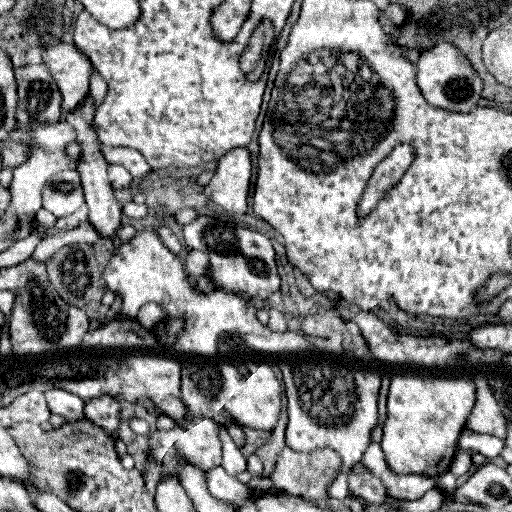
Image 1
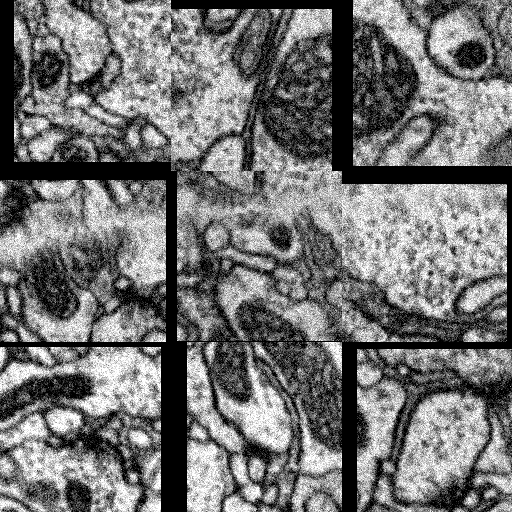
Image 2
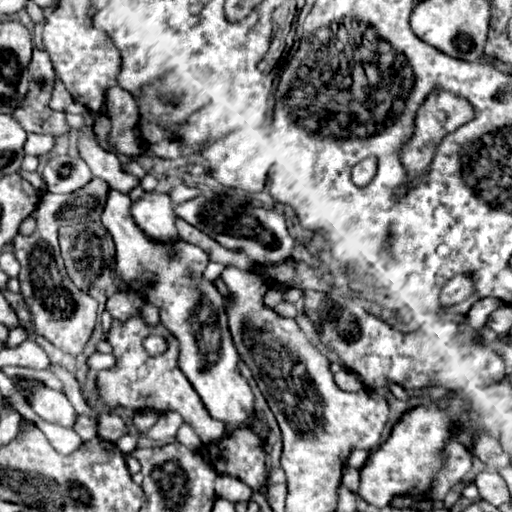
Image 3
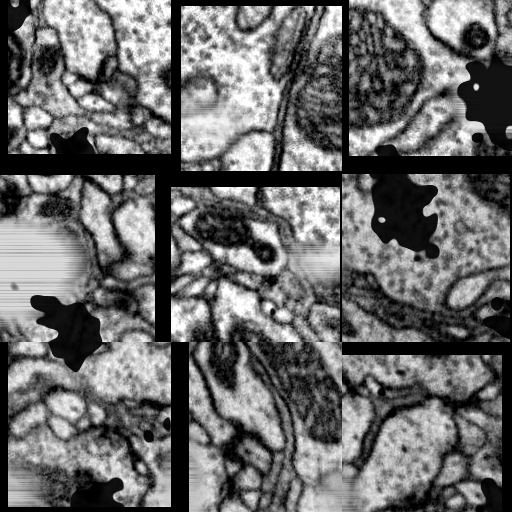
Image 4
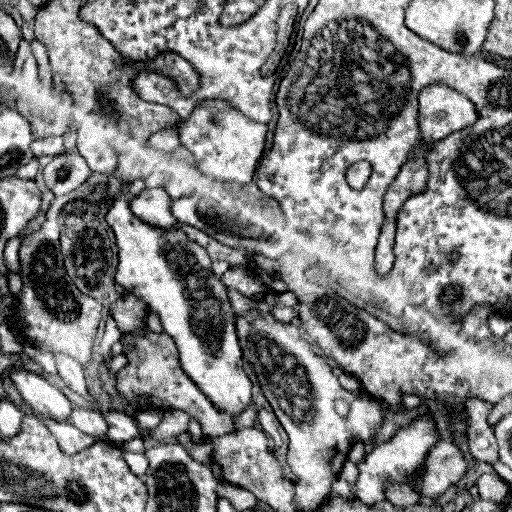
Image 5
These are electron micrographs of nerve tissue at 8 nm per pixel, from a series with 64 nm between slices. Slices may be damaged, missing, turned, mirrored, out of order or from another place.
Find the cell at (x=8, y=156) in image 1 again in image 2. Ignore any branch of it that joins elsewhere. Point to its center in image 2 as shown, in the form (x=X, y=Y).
(x=31, y=127)

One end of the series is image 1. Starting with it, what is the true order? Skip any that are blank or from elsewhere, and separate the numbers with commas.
1, 2, 4, 3, 5

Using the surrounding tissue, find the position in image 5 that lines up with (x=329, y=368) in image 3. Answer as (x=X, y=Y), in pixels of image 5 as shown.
(x=331, y=367)

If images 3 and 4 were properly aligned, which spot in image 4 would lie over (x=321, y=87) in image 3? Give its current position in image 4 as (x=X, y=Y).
(x=336, y=98)

